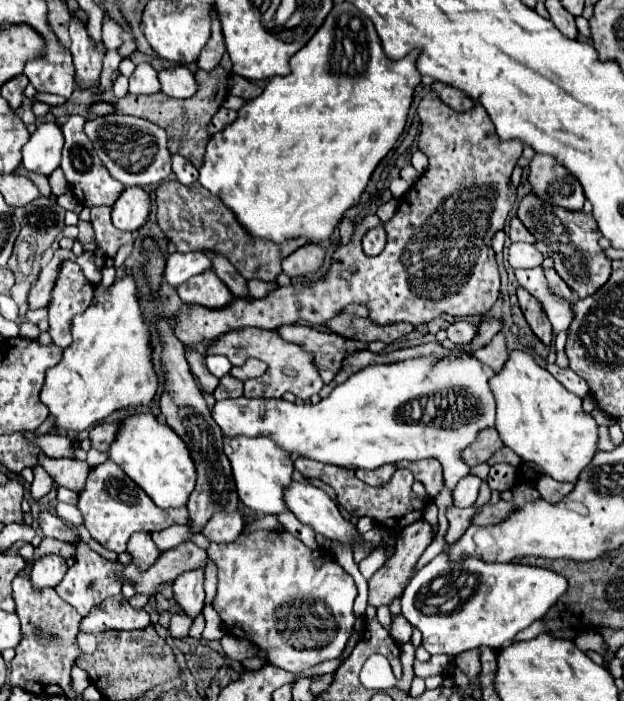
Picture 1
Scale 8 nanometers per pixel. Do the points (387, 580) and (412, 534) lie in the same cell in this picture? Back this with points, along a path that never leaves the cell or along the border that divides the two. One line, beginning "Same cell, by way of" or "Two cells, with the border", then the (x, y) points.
Same cell, by way of (401, 556)

